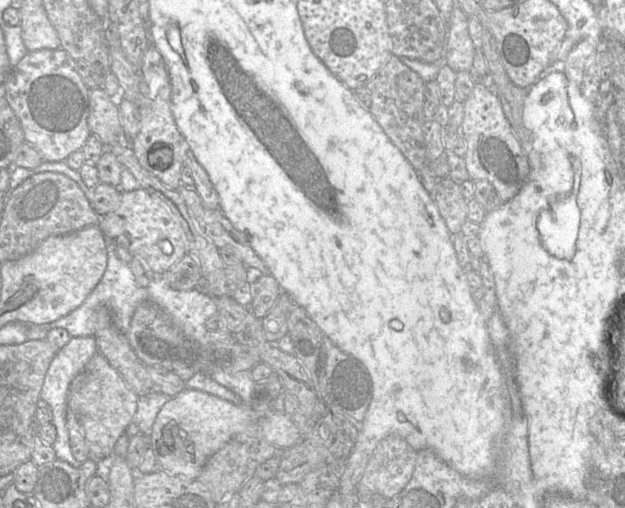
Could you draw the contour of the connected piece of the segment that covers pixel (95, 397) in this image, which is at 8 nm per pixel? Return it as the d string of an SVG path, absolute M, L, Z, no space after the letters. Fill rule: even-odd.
M99 352L73 379L68 392L68 408L77 416L85 430L89 459L98 463L113 454L117 440L133 420L138 400L139 396L127 386L118 371Z

